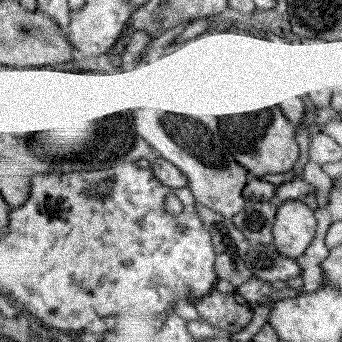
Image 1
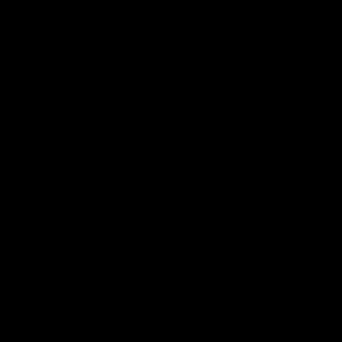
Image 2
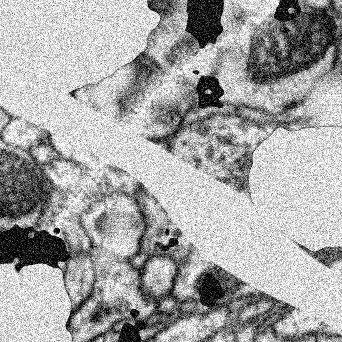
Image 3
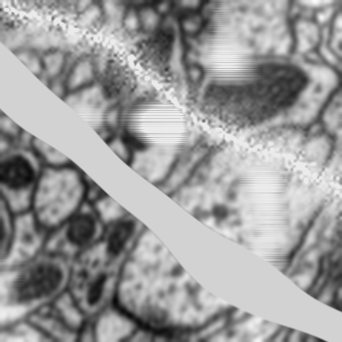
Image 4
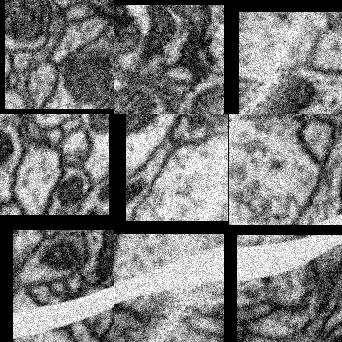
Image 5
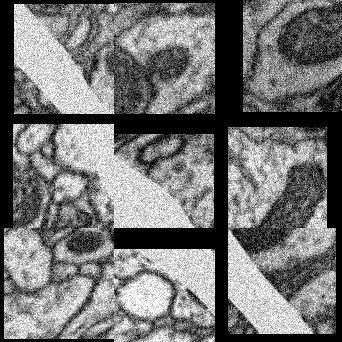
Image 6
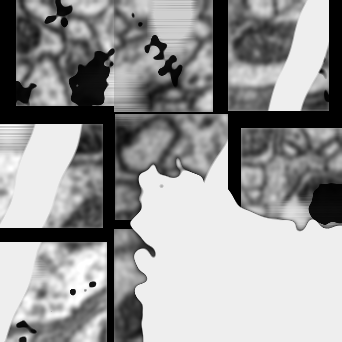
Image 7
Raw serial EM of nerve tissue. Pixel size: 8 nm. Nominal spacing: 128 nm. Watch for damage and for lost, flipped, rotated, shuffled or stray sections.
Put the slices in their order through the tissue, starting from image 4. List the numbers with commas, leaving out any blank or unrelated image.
4, 5, 1, 7, 6, 3

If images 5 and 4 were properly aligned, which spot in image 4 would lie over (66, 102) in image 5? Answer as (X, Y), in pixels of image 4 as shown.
(91, 98)

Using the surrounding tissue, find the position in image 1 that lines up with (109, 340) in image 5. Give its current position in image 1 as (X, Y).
(243, 329)

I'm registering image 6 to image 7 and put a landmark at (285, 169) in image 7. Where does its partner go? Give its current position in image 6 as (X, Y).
(88, 37)

